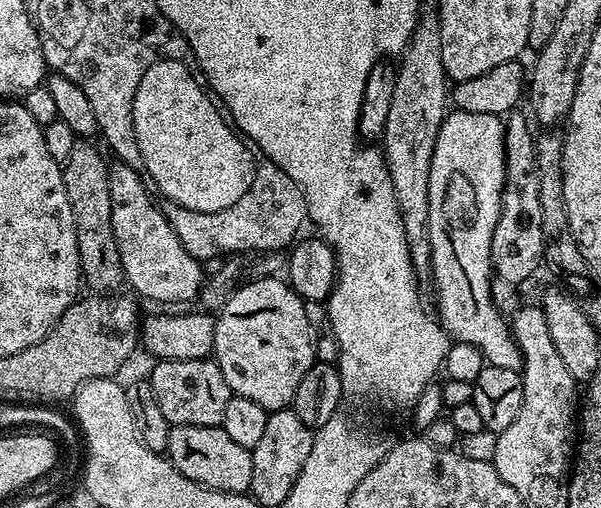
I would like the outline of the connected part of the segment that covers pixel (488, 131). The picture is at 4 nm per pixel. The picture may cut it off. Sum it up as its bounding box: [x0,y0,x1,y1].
[427,109,522,369]

